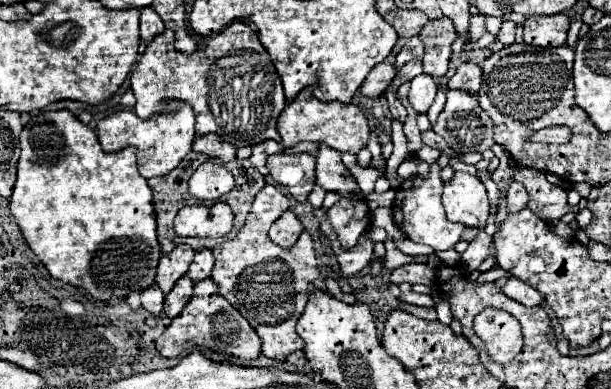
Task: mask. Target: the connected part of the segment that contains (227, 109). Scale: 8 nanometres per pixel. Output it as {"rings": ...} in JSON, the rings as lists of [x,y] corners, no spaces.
{"rings":[[[234,20],[220,34],[206,38],[190,56],[178,52],[172,44],[172,30],[164,30],[146,46],[146,52],[130,76],[130,86],[136,96],[134,112],[142,120],[158,114],[158,106],[166,98],[184,100],[194,108],[198,134],[220,134],[236,148],[252,146],[268,138],[278,140],[276,118],[288,102],[266,48],[260,44],[256,32],[242,20]]]}

